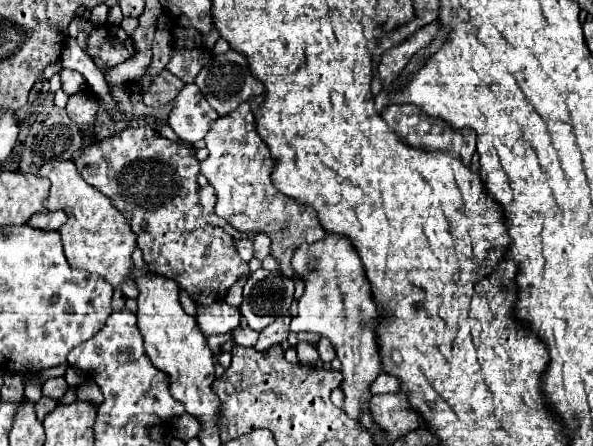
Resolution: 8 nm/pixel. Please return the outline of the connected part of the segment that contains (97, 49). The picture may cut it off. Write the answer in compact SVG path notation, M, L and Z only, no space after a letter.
M101 25L91 33L87 53L97 63L97 67L105 71L107 67L127 61L135 53L135 47L133 39L121 27Z

